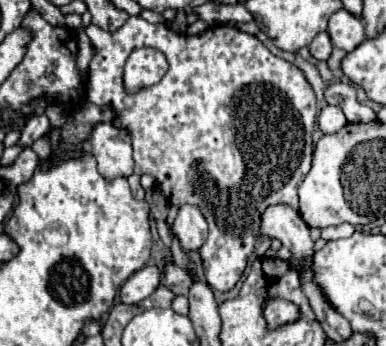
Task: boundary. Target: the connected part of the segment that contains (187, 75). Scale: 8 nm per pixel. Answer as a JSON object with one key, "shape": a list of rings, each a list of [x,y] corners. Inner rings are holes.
{"shape":[[[130,16],[128,22],[120,30],[116,30],[114,34],[100,30],[94,24],[90,24],[86,28],[86,34],[88,34],[90,42],[92,42],[92,48],[96,48],[96,52],[94,52],[92,60],[90,60],[88,82],[86,82],[88,100],[92,104],[98,104],[98,106],[100,104],[112,104],[112,108],[116,112],[114,124],[120,126],[120,128],[126,128],[128,134],[130,134],[130,138],[132,138],[134,162],[136,162],[134,172],[136,174],[150,174],[150,176],[154,176],[158,188],[166,194],[166,198],[170,200],[170,204],[174,204],[174,206],[196,204],[202,210],[202,214],[204,214],[204,218],[206,218],[206,222],[210,226],[210,234],[208,234],[206,242],[200,248],[200,256],[202,256],[202,266],[204,266],[206,280],[218,292],[232,290],[236,286],[236,282],[240,280],[240,276],[242,276],[246,264],[248,264],[250,254],[254,252],[256,238],[260,236],[258,234],[258,226],[260,226],[260,214],[262,214],[262,210],[268,208],[270,204],[288,204],[288,206],[292,206],[292,208],[298,210],[298,186],[302,184],[304,176],[308,176],[308,170],[312,168],[312,132],[314,132],[314,122],[316,122],[316,96],[312,92],[312,86],[306,82],[304,74],[294,64],[290,64],[290,62],[274,56],[256,36],[240,32],[240,30],[236,30],[232,26],[210,26],[204,34],[190,36],[190,34],[176,34],[176,32],[172,32],[164,24],[150,24],[142,16]],[[136,46],[154,46],[154,48],[158,48],[160,52],[166,54],[170,68],[168,68],[166,76],[158,84],[142,88],[138,92],[126,92],[124,82],[122,82],[124,64],[126,64],[128,54]]]}

